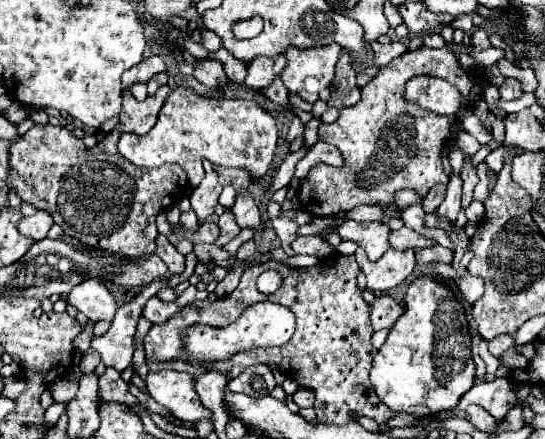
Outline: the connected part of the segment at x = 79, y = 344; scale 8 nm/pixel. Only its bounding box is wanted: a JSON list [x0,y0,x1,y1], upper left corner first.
[73,321,95,352]

